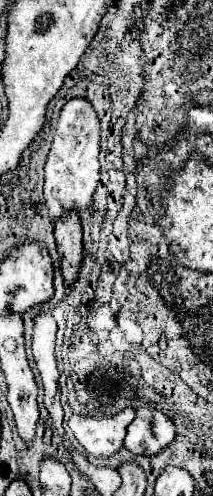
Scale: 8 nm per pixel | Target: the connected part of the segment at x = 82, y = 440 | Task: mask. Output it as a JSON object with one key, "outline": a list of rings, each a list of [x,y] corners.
{"outline":[[[125,408],[115,416],[89,418],[73,414],[69,428],[77,442],[95,458],[109,458],[121,450],[127,426],[133,422],[135,410]]]}

